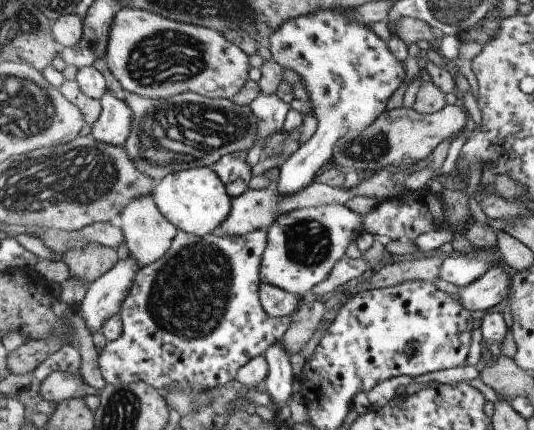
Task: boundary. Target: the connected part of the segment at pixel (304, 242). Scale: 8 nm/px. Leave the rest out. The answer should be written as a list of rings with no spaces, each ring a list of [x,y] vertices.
[[[347,205],[308,207],[285,214],[268,229],[261,280],[299,297],[304,296],[328,278],[334,265],[345,256],[350,242],[362,232],[363,216],[355,213]]]

